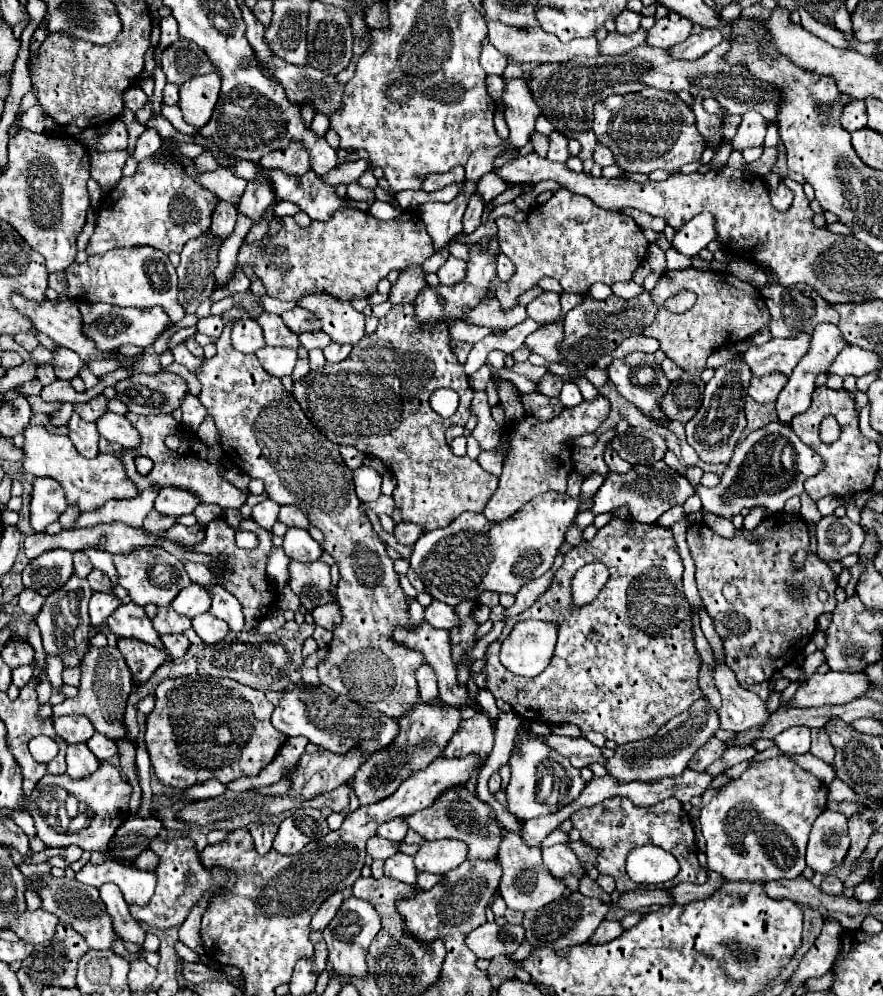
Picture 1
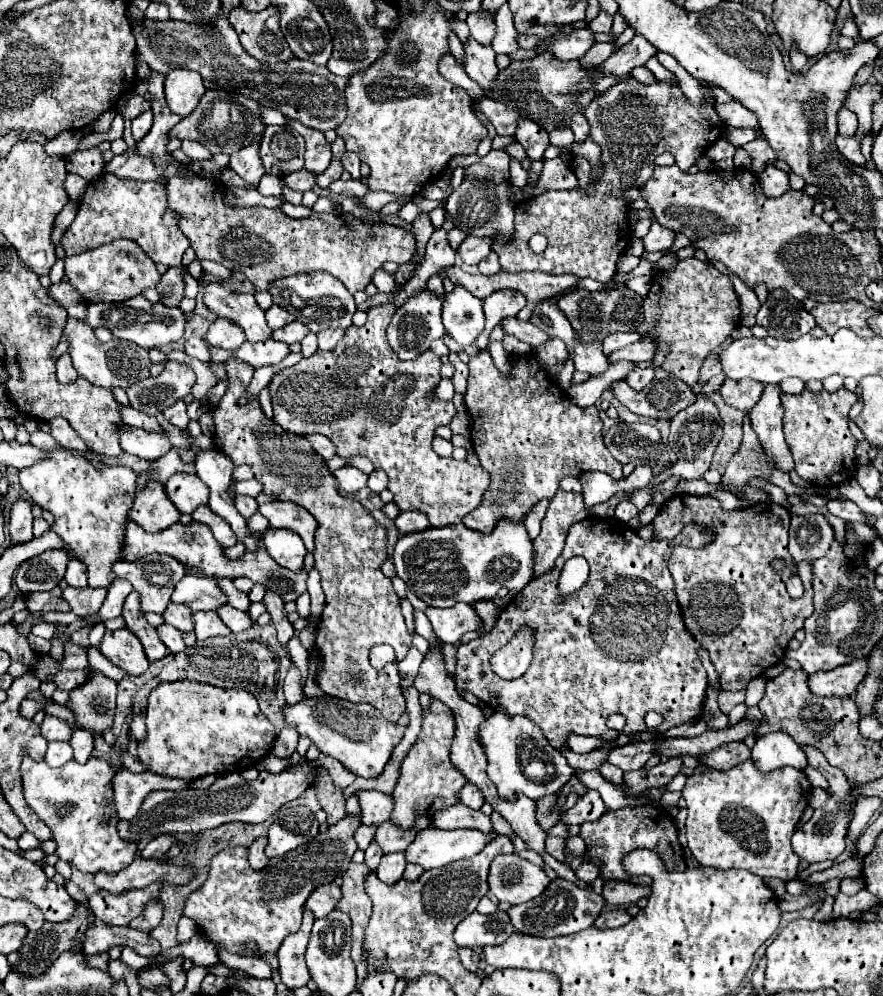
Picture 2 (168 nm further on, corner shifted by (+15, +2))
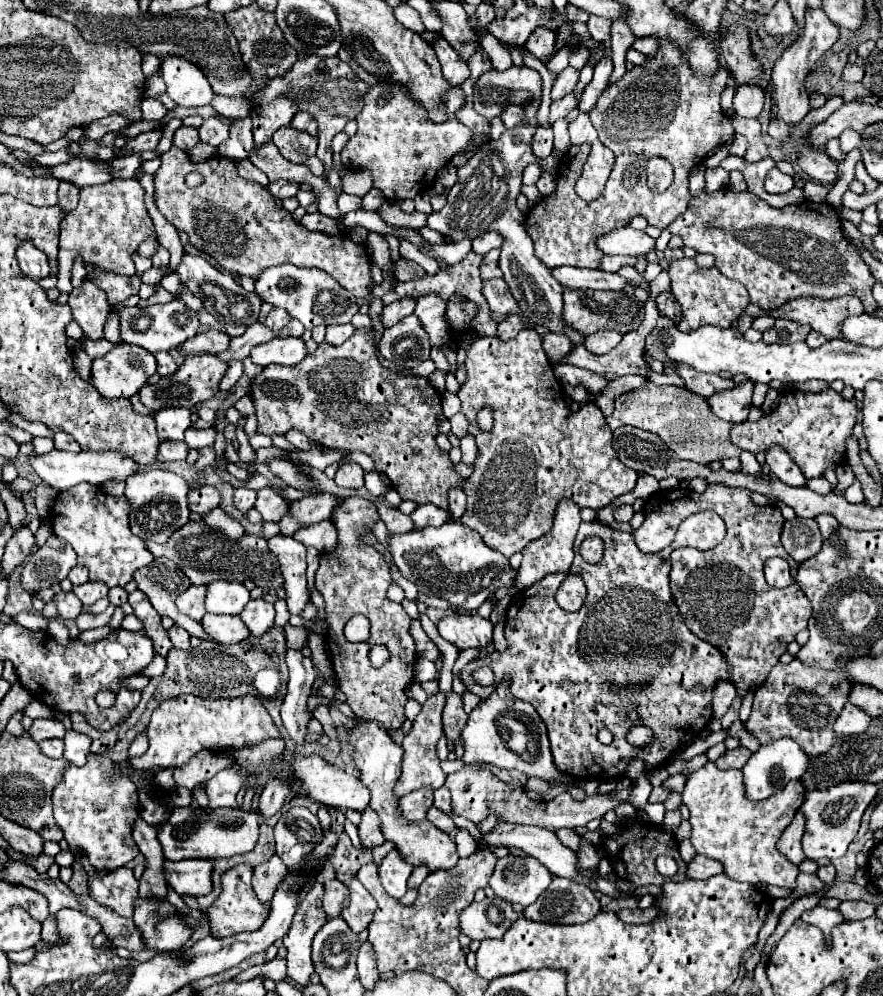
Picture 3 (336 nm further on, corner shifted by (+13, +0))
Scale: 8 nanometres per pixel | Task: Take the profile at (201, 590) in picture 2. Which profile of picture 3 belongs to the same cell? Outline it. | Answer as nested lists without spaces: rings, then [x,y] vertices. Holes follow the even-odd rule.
[[[219,579],[207,585],[205,607],[209,613],[239,615],[247,603],[249,603],[249,591],[243,587],[243,583],[231,583]]]

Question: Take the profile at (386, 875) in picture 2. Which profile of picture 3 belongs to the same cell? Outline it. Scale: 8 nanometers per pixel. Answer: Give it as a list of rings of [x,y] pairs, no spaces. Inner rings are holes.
[[[393,849],[379,865],[379,875],[381,875],[381,883],[383,883],[385,891],[391,897],[401,899],[407,891],[407,881],[411,877],[413,869],[415,867],[411,867],[411,863],[407,863],[403,859],[403,855],[399,855],[399,851]]]

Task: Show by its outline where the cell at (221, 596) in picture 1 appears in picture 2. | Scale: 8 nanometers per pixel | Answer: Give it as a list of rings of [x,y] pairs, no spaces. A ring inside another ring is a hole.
[[[223,605],[221,609],[217,609],[217,613],[221,615],[221,619],[225,621],[225,625],[233,631],[233,633],[239,633],[239,631],[245,631],[253,625],[251,617],[247,611],[239,611],[239,609],[233,609],[231,605]]]

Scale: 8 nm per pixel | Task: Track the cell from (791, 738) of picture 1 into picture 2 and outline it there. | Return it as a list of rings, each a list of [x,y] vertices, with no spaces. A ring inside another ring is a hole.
[[[783,731],[759,737],[751,751],[753,751],[751,759],[755,767],[763,773],[769,773],[769,771],[775,771],[787,765],[803,771],[809,765],[803,747],[797,745],[793,737],[789,737]]]

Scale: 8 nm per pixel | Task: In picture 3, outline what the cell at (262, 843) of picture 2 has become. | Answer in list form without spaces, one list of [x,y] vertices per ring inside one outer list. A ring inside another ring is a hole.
[[[271,855],[257,867],[253,867],[253,889],[259,895],[263,903],[269,903],[275,889],[279,887],[279,881],[287,875],[287,867],[277,855]]]

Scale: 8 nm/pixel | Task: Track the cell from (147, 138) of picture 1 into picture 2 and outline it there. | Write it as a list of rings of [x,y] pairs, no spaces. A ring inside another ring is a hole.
[[[145,111],[137,119],[133,119],[133,123],[131,123],[131,127],[133,127],[133,139],[141,141],[141,137],[145,137],[145,133],[149,133],[151,123],[153,123],[153,113],[151,111]]]

